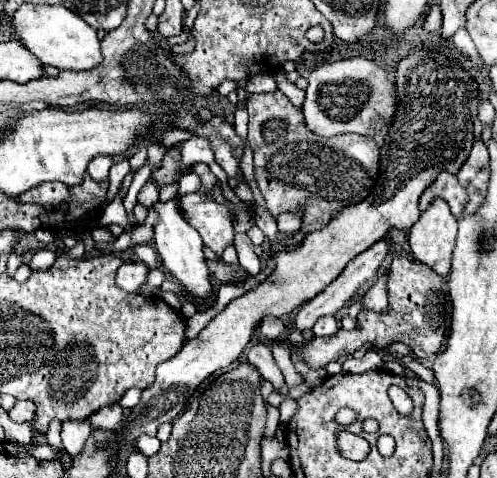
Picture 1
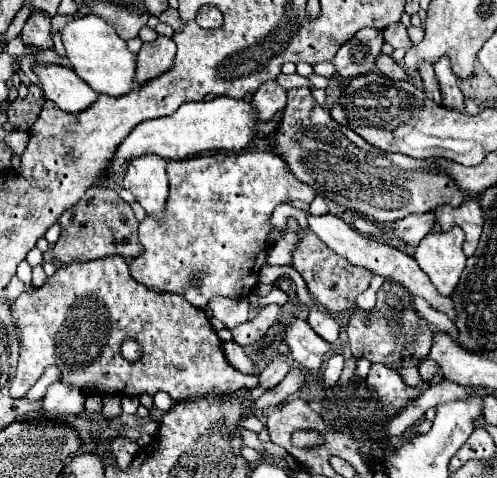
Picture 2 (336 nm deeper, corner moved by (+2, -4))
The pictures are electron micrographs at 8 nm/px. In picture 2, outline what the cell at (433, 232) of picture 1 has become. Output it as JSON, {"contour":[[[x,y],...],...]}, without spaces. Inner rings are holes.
{"contour":[[[453,226],[449,232],[431,232],[419,242],[413,256],[441,296],[451,296],[465,268],[463,240],[465,236],[459,226]]]}

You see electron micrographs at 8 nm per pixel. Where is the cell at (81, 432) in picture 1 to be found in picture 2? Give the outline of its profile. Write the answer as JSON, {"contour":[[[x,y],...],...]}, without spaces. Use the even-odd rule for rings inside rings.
{"contour":[[[115,396],[103,398],[103,406],[101,406],[99,416],[101,416],[101,418],[117,418],[117,416],[121,416],[121,404],[119,404],[119,402],[121,402],[121,400],[115,398]]]}

